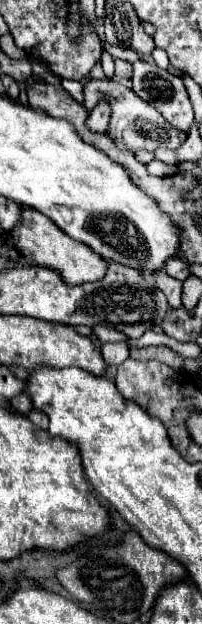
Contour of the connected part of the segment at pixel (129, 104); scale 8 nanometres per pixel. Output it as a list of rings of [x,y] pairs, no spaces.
[[[88,80],[84,84],[84,108],[88,108],[88,112],[92,112],[96,108],[96,104],[100,104],[102,100],[110,102],[110,124],[108,124],[108,136],[114,140],[116,148],[120,148],[122,152],[140,152],[140,150],[148,150],[148,152],[156,152],[158,148],[170,148],[176,150],[184,144],[186,140],[186,132],[180,132],[176,128],[172,128],[164,116],[160,116],[160,112],[156,112],[146,100],[142,100],[140,96],[136,96],[130,88],[114,82],[114,80]]]

